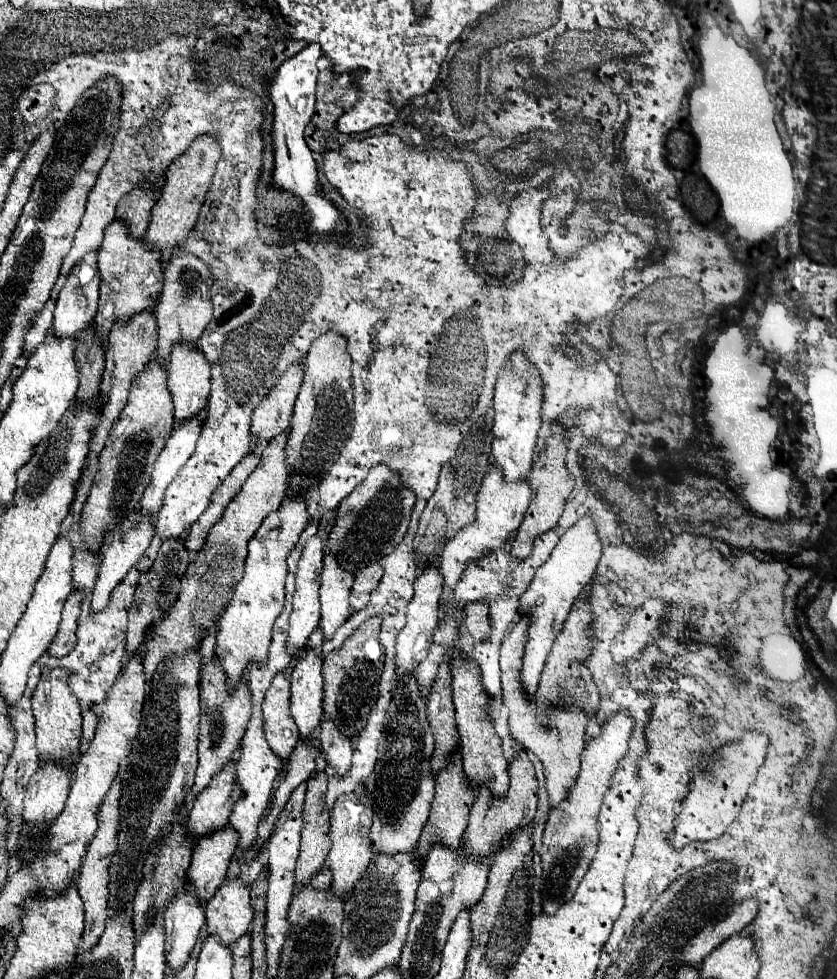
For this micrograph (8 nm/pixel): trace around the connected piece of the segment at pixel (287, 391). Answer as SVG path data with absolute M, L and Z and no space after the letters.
M292 364L270 388L264 400L256 406L252 416L252 432L256 432L264 442L272 440L290 426L294 414L294 402L304 378L304 364Z

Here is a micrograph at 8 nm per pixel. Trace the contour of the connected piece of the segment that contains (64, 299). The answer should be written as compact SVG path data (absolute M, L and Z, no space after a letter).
M88 252L76 262L68 274L66 286L60 290L54 312L54 332L76 338L78 330L86 328L98 306L98 266L96 252Z

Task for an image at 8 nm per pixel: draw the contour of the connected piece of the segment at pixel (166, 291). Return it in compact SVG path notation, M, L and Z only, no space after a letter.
M178 250L178 254L168 260L164 268L164 286L154 312L158 320L156 356L162 364L168 362L168 356L176 342L186 342L186 344L198 342L202 330L208 326L212 318L212 302L210 302L212 284L214 284L212 272L194 254L186 250Z

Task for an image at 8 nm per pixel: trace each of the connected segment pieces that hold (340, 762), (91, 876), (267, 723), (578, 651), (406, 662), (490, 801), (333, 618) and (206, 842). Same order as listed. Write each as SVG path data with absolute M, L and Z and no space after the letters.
M322 718L320 724L320 748L324 758L336 772L348 772L352 762L352 740L332 720Z
M116 776L110 790L108 790L108 794L104 796L104 802L98 808L98 830L96 830L92 842L88 844L84 860L80 864L78 892L84 898L84 908L86 908L86 920L84 920L86 928L84 928L84 934L82 934L82 940L80 940L82 952L90 952L96 946L98 938L104 932L104 924L108 920L108 914L106 914L106 908L108 908L108 882L110 882L108 868L110 868L112 856L116 854L116 848L118 848L118 832L120 832L120 826L118 826L120 812L118 812L118 808L120 808L120 778Z
M278 672L266 692L264 704L264 728L266 728L266 740L272 746L272 750L286 760L288 752L296 746L296 740L300 740L300 730L290 714L290 680L286 672Z
M590 586L584 588L584 592L576 598L562 632L556 636L556 642L552 644L552 650L546 658L546 666L544 672L540 676L538 682L538 690L536 690L536 702L540 712L544 712L544 708L548 708L548 704L552 704L552 700L556 700L556 696L560 696L560 692L572 696L574 700L580 700L580 704L584 704L584 712L586 716L596 714L598 710L598 700L600 700L600 692L598 686L594 684L594 678L590 674L590 670L586 668L586 660L592 654L592 640L588 640L588 628L592 626L592 612L590 612Z
M428 566L420 572L420 576L414 582L414 598L408 604L408 622L402 628L400 636L396 638L396 672L404 672L404 668L416 668L422 658L426 658L430 642L432 642L432 634L434 628L438 624L438 610L440 610L440 596L442 596L442 588L444 588L444 576L440 572L438 566Z
M522 748L514 754L512 762L508 764L508 776L510 776L510 788L506 796L496 798L486 786L480 786L478 798L470 808L470 822L466 828L466 852L464 856L486 856L488 852L500 850L500 842L508 832L514 828L526 826L534 822L536 804L538 804L538 780L534 772L534 764L528 758L528 752Z
M334 554L324 556L322 568L322 586L320 586L320 602L322 602L322 618L320 630L326 638L350 618L350 590L354 584L354 574L340 568Z
M226 824L196 844L188 876L202 900L208 902L220 882L226 878L238 838L240 834L230 824Z

